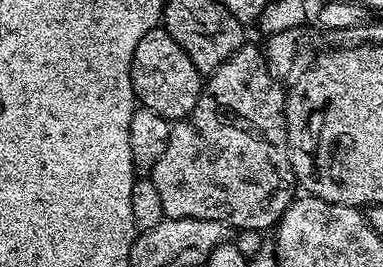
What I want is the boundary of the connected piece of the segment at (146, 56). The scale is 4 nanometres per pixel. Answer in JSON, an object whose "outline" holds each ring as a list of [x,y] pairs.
{"outline":[[[161,26],[153,28],[147,34],[143,34],[143,38],[139,38],[139,46],[135,46],[129,73],[136,103],[142,108],[155,110],[155,114],[170,122],[188,118],[201,97],[203,73],[195,66],[195,62],[191,62],[191,58],[187,58],[187,50],[183,50],[183,46],[179,46],[179,42],[175,42],[175,38],[171,38],[171,34],[167,34]]]}

